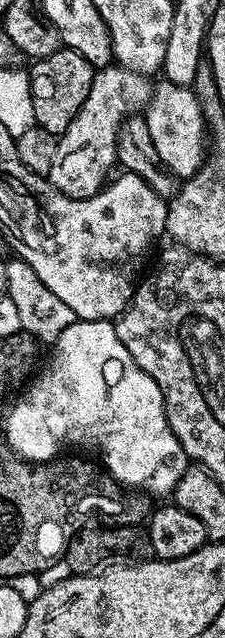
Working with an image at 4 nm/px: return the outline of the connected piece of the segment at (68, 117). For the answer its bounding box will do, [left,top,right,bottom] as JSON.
[28,48,96,136]

